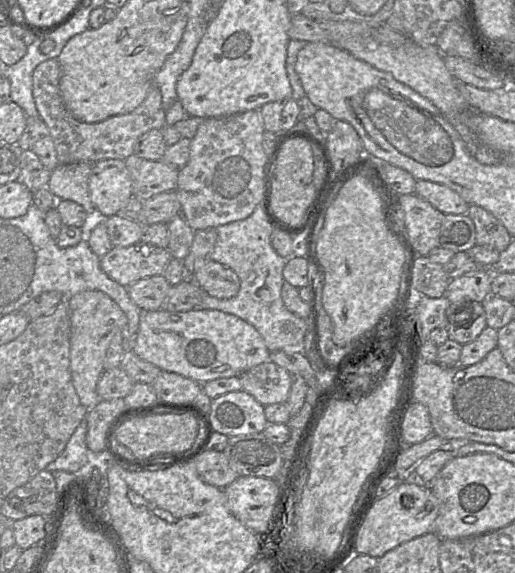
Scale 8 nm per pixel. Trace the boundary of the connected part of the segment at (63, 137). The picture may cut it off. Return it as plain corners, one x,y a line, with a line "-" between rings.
58,58
44,61
35,68
33,97
40,118
50,131
60,164
96,163
105,159
125,160
134,154
134,145
142,135
150,130
161,130
168,126
161,92
156,84
152,85
145,100
130,113
112,116
97,123
77,120
68,111
61,96

